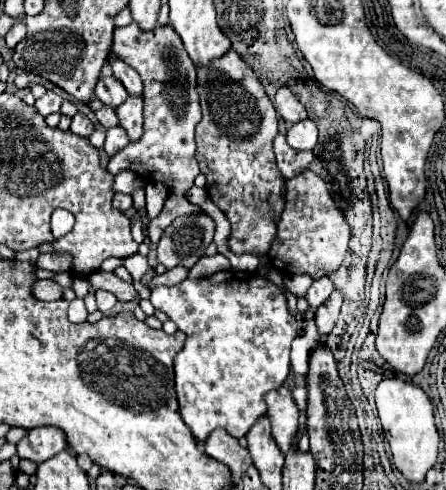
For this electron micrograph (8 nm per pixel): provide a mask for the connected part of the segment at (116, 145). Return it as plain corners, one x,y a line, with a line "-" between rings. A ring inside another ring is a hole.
117,125
117,127
107,129
107,139
105,139
103,149
105,149
107,157
111,159
111,157
113,157
115,153
119,153
127,143
129,143
129,141
127,141
127,133
123,133
123,129
119,129
119,125

